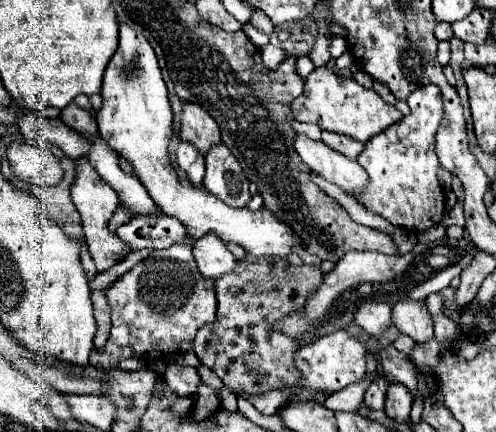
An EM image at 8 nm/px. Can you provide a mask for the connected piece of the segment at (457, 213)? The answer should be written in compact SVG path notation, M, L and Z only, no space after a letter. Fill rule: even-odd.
M457 203L445 217L443 217L443 221L441 221L445 227L450 227L453 225L465 226L465 217L463 209L461 209L461 203Z

